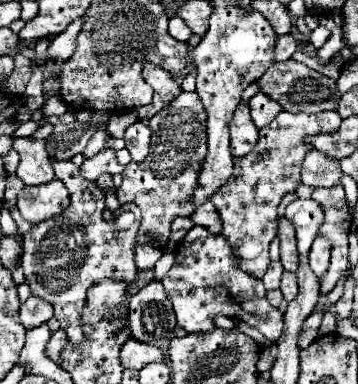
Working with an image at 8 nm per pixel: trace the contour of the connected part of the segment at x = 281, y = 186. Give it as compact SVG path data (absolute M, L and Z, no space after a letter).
M279 112L279 116L265 128L259 130L259 140L255 148L243 156L235 158L235 168L227 184L223 184L213 196L221 220L223 236L227 238L237 268L253 278L263 278L269 266L269 244L277 236L277 206L287 192L295 192L301 184L301 162L311 150L305 140L315 134L335 132L341 124L337 112L319 114L291 114Z

